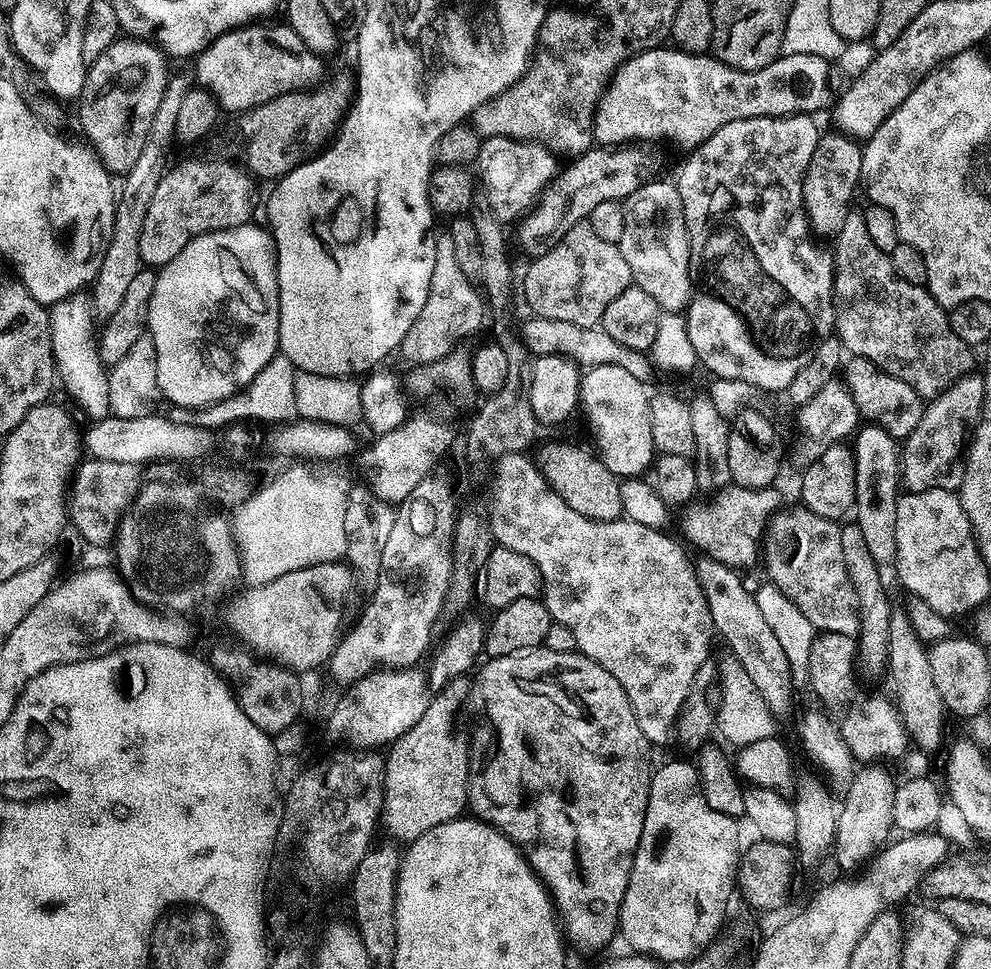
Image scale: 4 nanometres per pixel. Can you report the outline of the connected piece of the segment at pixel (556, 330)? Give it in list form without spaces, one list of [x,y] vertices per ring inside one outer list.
[[[541,316],[529,319],[529,324],[522,328],[522,339],[528,345],[529,353],[533,357],[538,356],[564,356],[574,361],[581,369],[597,368],[613,364],[622,366],[622,370],[630,370],[634,378],[647,381],[648,374],[652,371],[650,360],[643,352],[635,352],[614,342],[610,334],[602,327],[582,328],[574,326],[572,322],[554,322]]]

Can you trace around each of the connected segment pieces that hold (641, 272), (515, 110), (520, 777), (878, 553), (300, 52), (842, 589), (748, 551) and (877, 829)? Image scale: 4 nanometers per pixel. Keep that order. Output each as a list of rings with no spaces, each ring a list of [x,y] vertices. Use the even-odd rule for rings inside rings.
[[[657,178],[641,188],[633,188],[623,200],[625,225],[622,226],[620,253],[630,266],[632,283],[646,290],[661,310],[683,313],[694,291],[690,278],[690,242],[682,198],[670,179]]]
[[[558,8],[549,11],[543,27],[540,28],[539,41],[552,54],[537,55],[529,65],[525,76],[518,83],[508,87],[490,102],[483,103],[472,113],[470,123],[483,139],[508,137],[511,140],[527,140],[552,148],[556,146],[557,153],[566,152],[568,156],[577,156],[591,148],[594,142],[592,139],[593,114],[596,112],[601,94],[614,73],[612,64],[621,65],[620,56],[624,56],[624,52],[628,52],[632,57],[641,51],[638,48],[632,48],[628,40],[620,40],[620,32],[616,32],[616,36],[608,36],[612,28],[604,28],[604,40],[600,40],[600,28],[580,28],[580,24],[592,24],[591,15],[558,10]],[[560,24],[564,24],[564,32],[548,32],[548,28],[560,28]]]
[[[541,646],[528,652],[485,659],[472,680],[470,708],[476,711],[476,729],[470,732],[472,773],[468,779],[468,808],[471,815],[477,820],[485,820],[493,828],[498,829],[528,857],[529,866],[535,870],[556,906],[562,931],[571,947],[573,944],[584,952],[596,952],[599,948],[606,947],[611,942],[612,935],[615,937],[618,932],[622,898],[626,894],[634,854],[642,838],[642,822],[646,814],[654,771],[653,765],[648,765],[650,751],[648,739],[638,726],[638,718],[634,718],[634,710],[622,686],[618,686],[618,682],[605,668],[598,666],[588,656],[580,655],[579,651],[558,654]]]
[[[865,423],[863,427],[855,433],[854,441],[851,445],[852,457],[856,460],[856,503],[854,505],[854,522],[858,530],[862,530],[862,538],[866,541],[866,546],[870,549],[870,554],[874,558],[874,566],[878,566],[878,578],[882,582],[882,590],[890,598],[901,595],[900,579],[896,573],[896,543],[894,542],[894,522],[896,521],[896,501],[902,495],[902,477],[900,474],[900,453],[898,441],[886,430],[882,430],[877,424]]]
[[[268,22],[245,24],[222,34],[199,53],[195,61],[197,62],[196,68],[194,67],[195,79],[214,94],[219,107],[225,113],[226,111],[234,112],[233,114],[247,113],[252,108],[278,98],[279,95],[312,90],[325,79],[324,64],[320,61],[323,59],[317,53],[311,52],[306,42],[302,42],[302,38],[298,38],[298,34],[294,34],[294,30],[289,28],[287,23],[264,23]]]
[[[803,506],[792,508],[786,516],[782,516],[771,525],[766,536],[764,559],[768,562],[767,579],[778,590],[782,590],[782,594],[786,594],[786,598],[790,598],[790,602],[794,602],[794,606],[802,610],[802,614],[806,614],[813,628],[820,632],[855,637],[860,631],[860,605],[856,602],[856,591],[846,574],[846,562],[842,562],[841,525],[835,520],[822,518]]]
[[[733,487],[731,492],[732,500],[728,494],[720,494],[711,499],[710,504],[693,502],[687,505],[683,509],[684,536],[694,547],[701,548],[699,551],[710,559],[722,562],[727,568],[745,570],[754,567],[756,555],[761,555],[766,529],[777,515],[776,500],[772,496],[765,500],[751,500],[748,497],[751,496],[749,489],[746,488]]]
[[[864,768],[857,771],[855,775],[852,776],[850,783],[847,785],[848,793],[844,796],[844,804],[842,800],[842,807],[836,813],[836,842],[834,845],[834,857],[844,868],[856,868],[861,864],[861,866],[867,865],[869,861],[872,860],[874,856],[879,853],[880,849],[884,847],[885,844],[889,843],[890,835],[888,836],[888,831],[893,831],[894,825],[892,819],[894,818],[894,794],[896,793],[896,784],[889,782],[889,780],[882,774],[876,772],[877,769],[874,768]]]

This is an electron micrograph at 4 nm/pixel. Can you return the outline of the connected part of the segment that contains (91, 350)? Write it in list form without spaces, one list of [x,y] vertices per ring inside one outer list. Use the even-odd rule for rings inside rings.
[[[73,298],[67,301],[63,301],[59,305],[53,305],[51,307],[50,313],[49,313],[49,320],[51,322],[51,348],[52,348],[52,359],[53,359],[53,365],[54,365],[54,370],[57,376],[57,379],[60,380],[65,388],[65,390],[68,392],[69,396],[76,400],[77,404],[84,410],[85,414],[90,417],[91,421],[98,421],[98,420],[103,420],[111,415],[111,412],[109,410],[109,382],[108,382],[108,375],[107,371],[104,369],[104,364],[103,361],[100,359],[99,351],[98,351],[98,346],[97,343],[95,342],[94,339],[94,334],[92,338],[92,332],[94,330],[94,317],[91,312],[91,309],[89,308],[89,305],[84,301],[80,301],[80,298]]]

